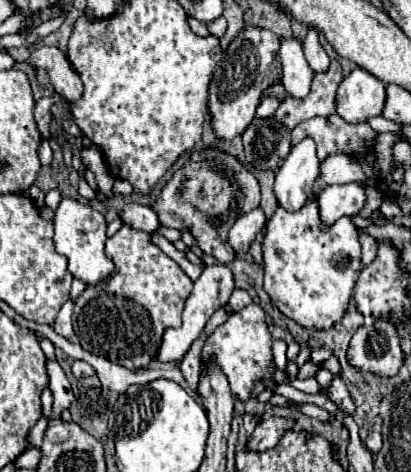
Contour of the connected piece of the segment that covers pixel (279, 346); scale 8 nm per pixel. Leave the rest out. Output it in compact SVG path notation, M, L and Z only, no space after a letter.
M276 339L274 341L274 345L272 345L272 349L274 349L274 361L276 361L276 365L284 371L286 369L286 343L284 341L280 341L280 339Z

